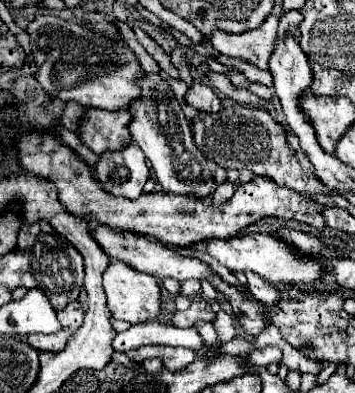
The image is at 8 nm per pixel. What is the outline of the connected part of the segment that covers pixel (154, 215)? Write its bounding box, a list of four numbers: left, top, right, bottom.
[16,133,326,247]

